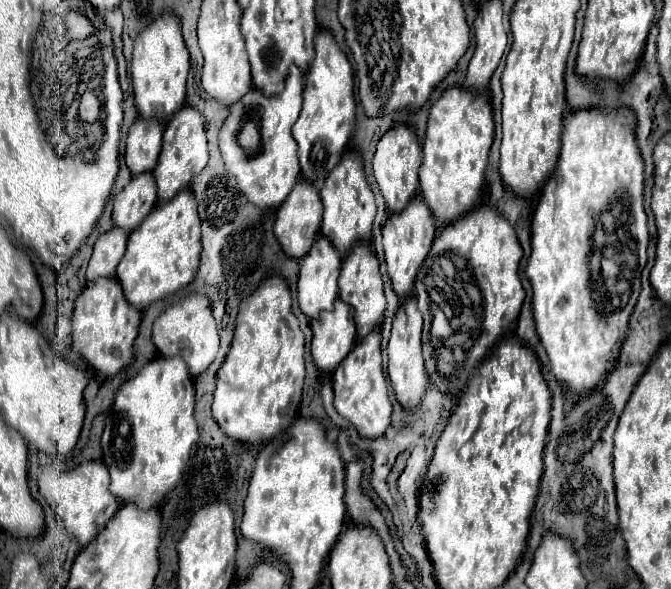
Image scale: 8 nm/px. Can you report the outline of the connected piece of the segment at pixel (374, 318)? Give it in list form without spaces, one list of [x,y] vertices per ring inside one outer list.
[[[363,244],[363,248],[355,248],[355,252],[351,252],[351,256],[345,258],[339,276],[339,298],[353,308],[359,340],[363,340],[371,330],[375,330],[383,322],[387,308],[387,300],[383,294],[383,280],[379,276],[379,262],[367,244]]]

